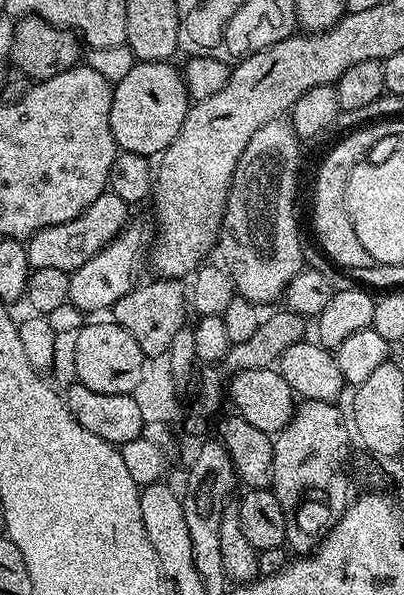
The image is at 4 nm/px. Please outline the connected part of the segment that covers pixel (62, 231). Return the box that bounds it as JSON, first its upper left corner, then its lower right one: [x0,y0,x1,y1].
[26,190,129,274]

